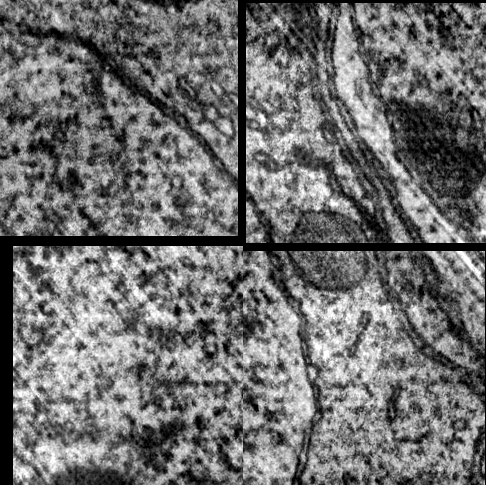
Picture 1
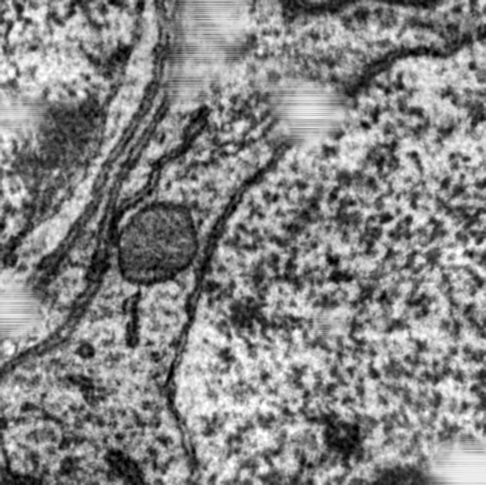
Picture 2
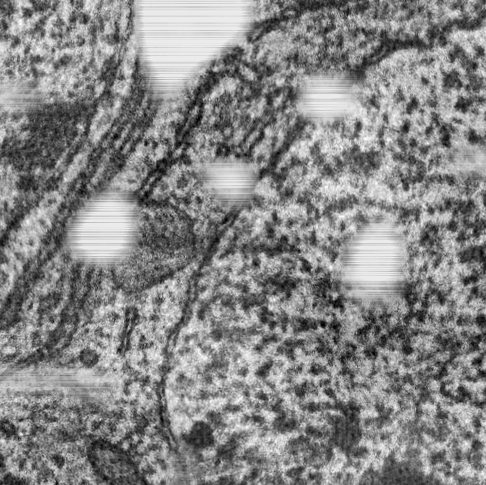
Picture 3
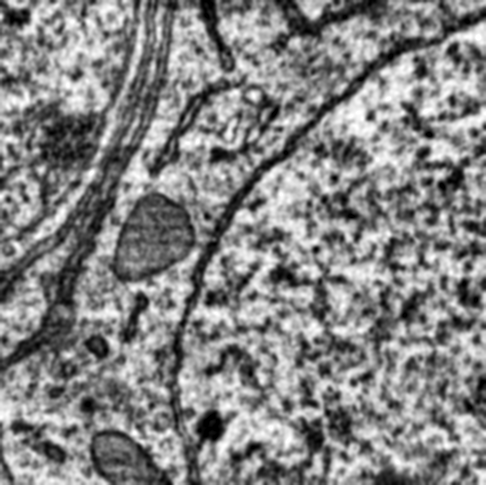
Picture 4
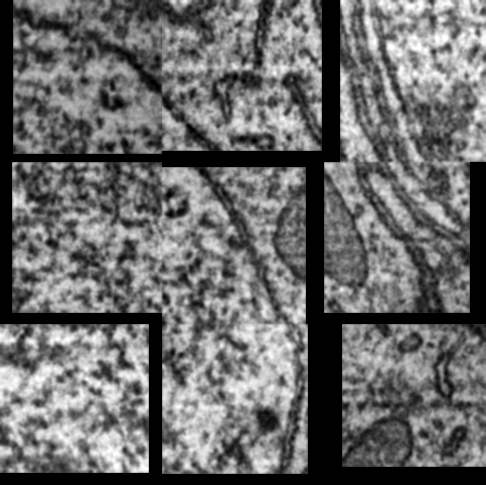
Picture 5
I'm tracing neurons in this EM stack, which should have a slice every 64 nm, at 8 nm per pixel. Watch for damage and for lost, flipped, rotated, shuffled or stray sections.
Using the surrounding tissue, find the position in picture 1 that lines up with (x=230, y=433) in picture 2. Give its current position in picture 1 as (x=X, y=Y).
(x=261, y=443)

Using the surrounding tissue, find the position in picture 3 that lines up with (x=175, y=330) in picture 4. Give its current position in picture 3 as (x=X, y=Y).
(x=164, y=346)

